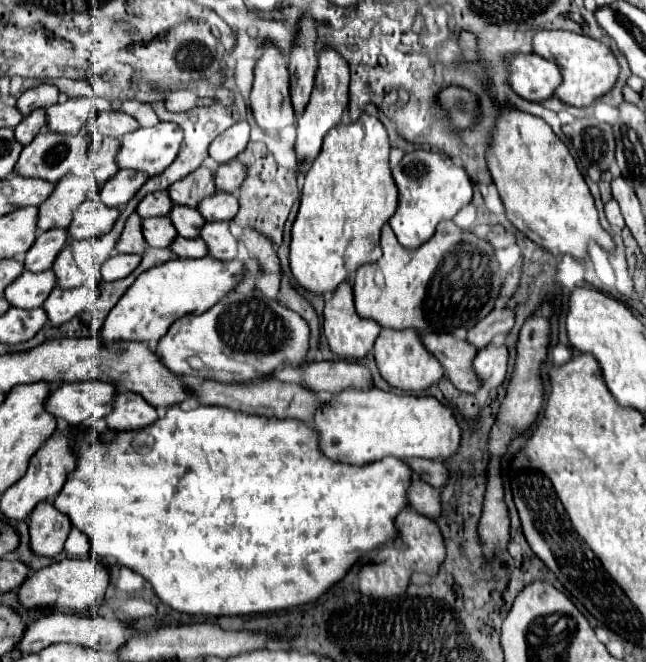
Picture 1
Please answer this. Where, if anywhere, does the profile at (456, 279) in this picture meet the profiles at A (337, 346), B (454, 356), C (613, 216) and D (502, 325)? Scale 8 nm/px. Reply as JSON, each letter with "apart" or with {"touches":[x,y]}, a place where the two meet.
{"A":{"touches":[356,309]},"B":{"touches":[442,333]},"C":"apart","D":{"touches":[478,322]}}

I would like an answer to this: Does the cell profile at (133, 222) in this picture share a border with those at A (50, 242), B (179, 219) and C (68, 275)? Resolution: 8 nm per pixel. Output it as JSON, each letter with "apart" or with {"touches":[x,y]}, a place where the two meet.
{"A":"apart","B":"apart","C":"apart"}

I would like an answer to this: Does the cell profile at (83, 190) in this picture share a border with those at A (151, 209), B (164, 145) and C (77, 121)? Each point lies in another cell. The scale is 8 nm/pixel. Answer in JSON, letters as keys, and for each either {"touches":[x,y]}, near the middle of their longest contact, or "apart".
{"A":"apart","B":"apart","C":"apart"}

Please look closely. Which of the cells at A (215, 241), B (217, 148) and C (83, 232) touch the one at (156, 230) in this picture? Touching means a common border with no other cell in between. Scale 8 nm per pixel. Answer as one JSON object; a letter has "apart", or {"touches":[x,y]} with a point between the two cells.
{"A":"apart","B":"apart","C":"apart"}

